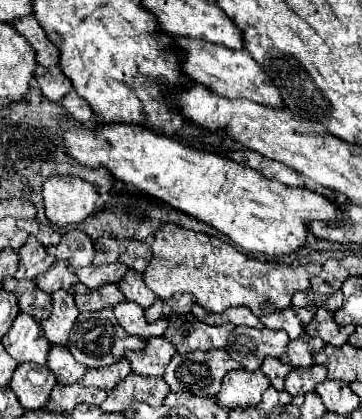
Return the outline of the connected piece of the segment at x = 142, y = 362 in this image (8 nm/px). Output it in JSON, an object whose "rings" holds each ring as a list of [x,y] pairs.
{"rings":[[[149,337],[143,351],[125,353],[125,357],[131,361],[133,373],[147,377],[163,377],[165,367],[173,355],[175,347],[165,337]]]}

